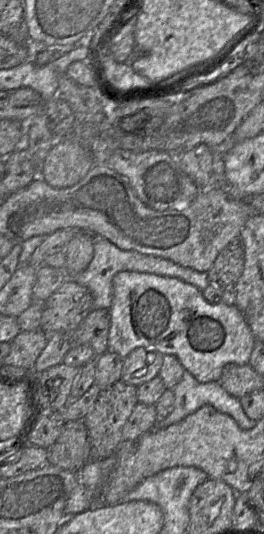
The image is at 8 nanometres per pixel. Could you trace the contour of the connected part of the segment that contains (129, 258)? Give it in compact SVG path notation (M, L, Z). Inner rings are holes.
M95 238L94 256L89 266L76 277L69 277L68 279L73 279L78 284L89 289L94 299L94 309L109 310L113 301L113 278L116 274L123 271L151 273L178 278L197 287L201 291L204 291L211 283L208 273L180 266L161 257L142 254L136 251L124 251L103 238Z

